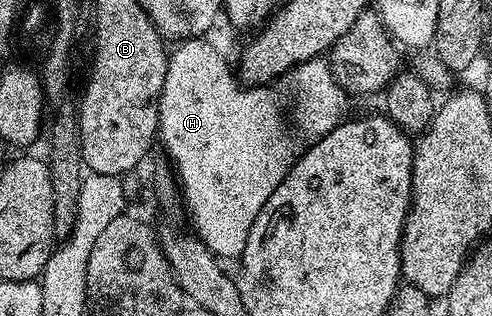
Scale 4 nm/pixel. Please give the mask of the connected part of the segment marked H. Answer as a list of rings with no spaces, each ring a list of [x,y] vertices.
[[[199,37],[179,42],[167,58],[164,85],[158,99],[158,135],[160,143],[166,146],[174,167],[178,170],[176,183],[180,188],[181,202],[186,202],[186,211],[190,214],[193,234],[219,260],[237,260],[248,245],[248,233],[252,221],[264,209],[268,197],[284,181],[290,166],[300,154],[300,146],[294,140],[294,131],[284,121],[282,101],[284,94],[296,89],[296,97],[302,102],[302,124],[298,135],[303,144],[309,145],[323,139],[329,131],[341,124],[349,114],[346,91],[334,76],[331,60],[327,56],[318,56],[294,66],[279,76],[273,85],[254,85],[243,87],[239,84],[223,55],[208,39]]]

